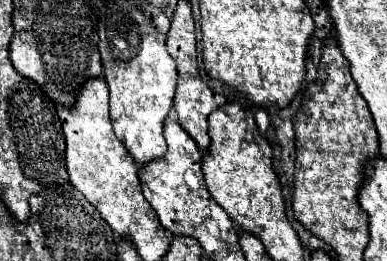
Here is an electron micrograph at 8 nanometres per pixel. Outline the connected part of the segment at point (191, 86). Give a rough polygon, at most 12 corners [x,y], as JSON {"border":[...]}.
{"border":[[172,23],[168,53],[178,65],[174,111],[202,153],[210,147],[208,115],[218,109],[198,75],[192,35]]}

